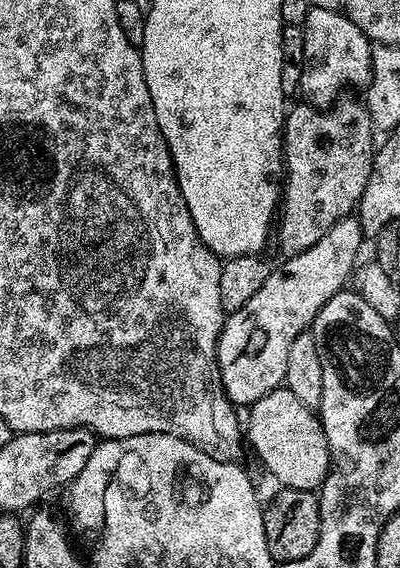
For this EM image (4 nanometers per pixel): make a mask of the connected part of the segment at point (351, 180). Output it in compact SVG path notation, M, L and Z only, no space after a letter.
M345 99L326 109L300 102L286 113L282 133L286 172L279 226L284 257L310 249L335 222L352 215L370 180L375 155L373 122L362 101Z

